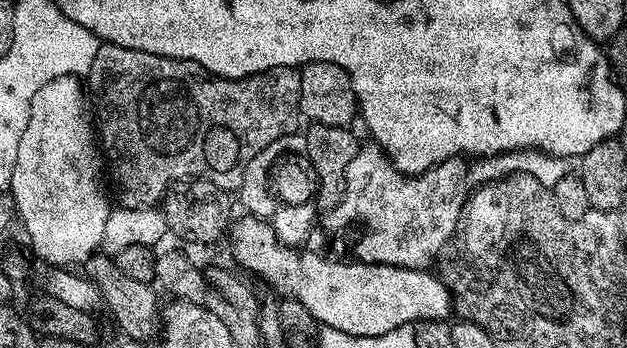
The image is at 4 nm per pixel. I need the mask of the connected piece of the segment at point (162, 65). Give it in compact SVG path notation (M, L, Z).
M101 43L98 54L94 54L94 66L90 66L86 77L86 92L90 97L91 107L94 109L94 124L98 129L98 140L102 145L102 156L112 167L112 180L116 183L115 203L122 208L154 208L163 201L165 192L173 184L181 180L199 178L212 180L214 186L225 190L238 190L242 186L244 177L243 165L254 158L270 142L283 136L291 136L297 131L296 123L301 123L300 115L300 74L295 68L275 68L261 72L259 76L247 76L241 80L227 80L221 76L213 76L211 72L196 64L192 60L175 60L158 54L146 54L142 50L130 50L126 46Z

